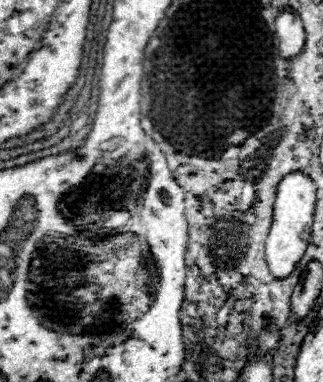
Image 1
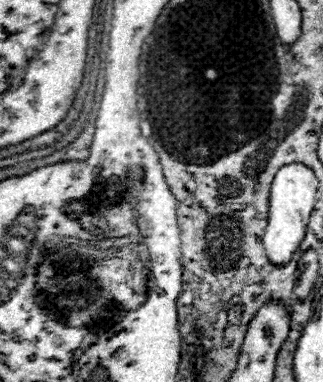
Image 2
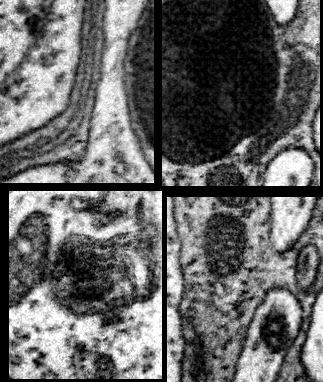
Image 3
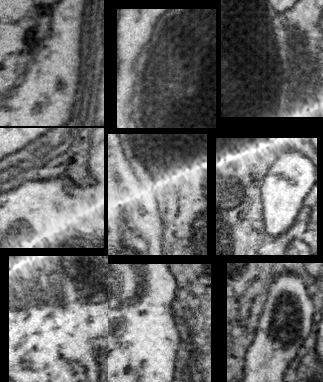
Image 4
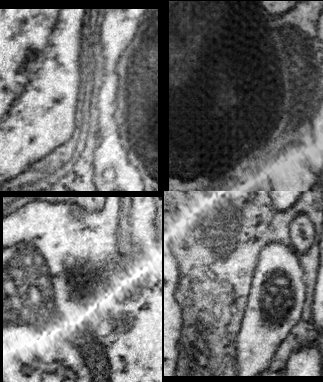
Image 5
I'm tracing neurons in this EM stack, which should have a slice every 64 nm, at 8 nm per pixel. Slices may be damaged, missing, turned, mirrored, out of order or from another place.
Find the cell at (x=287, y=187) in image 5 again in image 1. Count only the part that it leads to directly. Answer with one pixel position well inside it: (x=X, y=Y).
(x=293, y=209)

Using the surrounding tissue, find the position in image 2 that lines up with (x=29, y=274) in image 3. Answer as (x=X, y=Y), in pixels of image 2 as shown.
(x=21, y=277)

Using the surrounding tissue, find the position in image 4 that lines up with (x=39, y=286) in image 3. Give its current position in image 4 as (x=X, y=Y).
(x=44, y=287)

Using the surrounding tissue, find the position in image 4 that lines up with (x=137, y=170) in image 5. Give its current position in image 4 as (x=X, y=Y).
(x=133, y=168)

